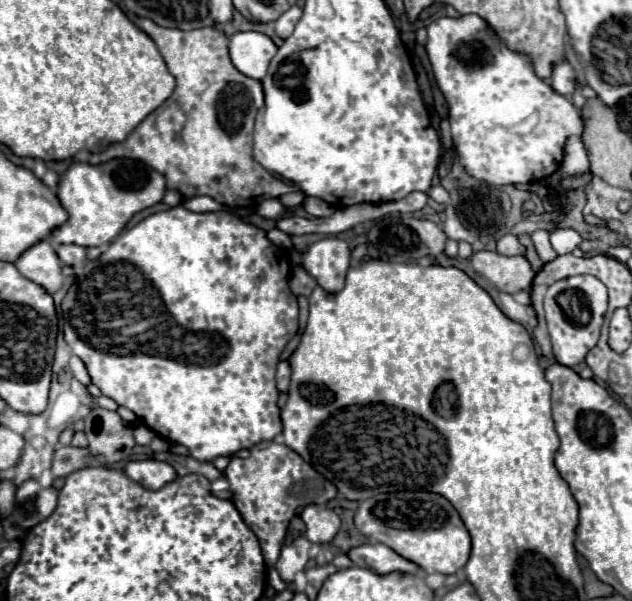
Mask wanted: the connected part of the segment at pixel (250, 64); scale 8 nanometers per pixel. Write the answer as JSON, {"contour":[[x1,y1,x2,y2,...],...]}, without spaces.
{"contour":[[237,31,229,39,229,57,233,65,247,77,263,79,271,57,277,53,275,43,257,31]]}

